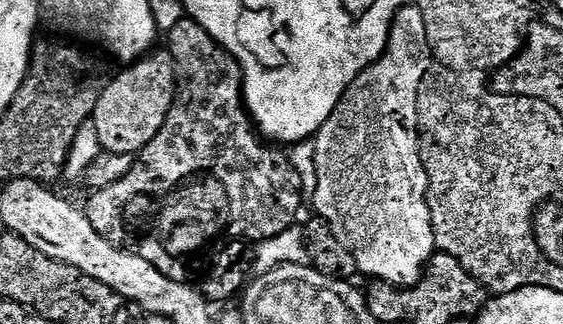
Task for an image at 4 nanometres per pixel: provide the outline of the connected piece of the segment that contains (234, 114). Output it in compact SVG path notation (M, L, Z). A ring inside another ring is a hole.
M189 17L168 32L168 39L168 54L174 59L177 79L172 109L160 133L135 158L133 169L116 185L93 192L84 203L84 210L100 237L128 253L144 257L164 277L184 283L191 278L189 275L201 276L207 270L212 255L206 250L213 243L261 241L291 230L302 207L302 175L281 146L271 145L256 130L246 109L242 67L234 56Z

